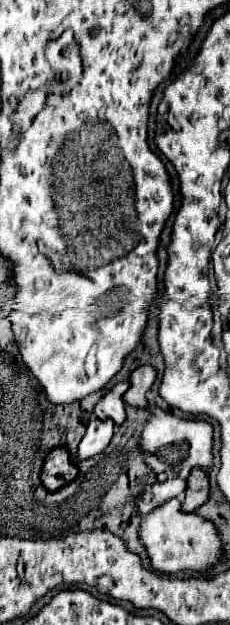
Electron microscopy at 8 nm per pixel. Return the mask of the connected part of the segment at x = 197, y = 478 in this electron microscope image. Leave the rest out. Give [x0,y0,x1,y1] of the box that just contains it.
[182,468,210,512]

